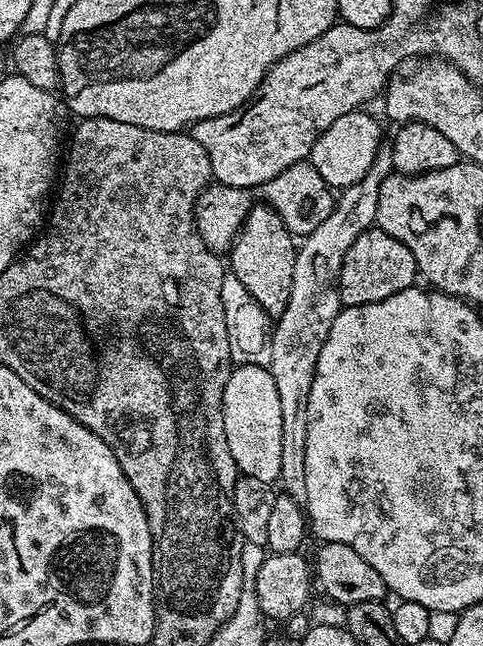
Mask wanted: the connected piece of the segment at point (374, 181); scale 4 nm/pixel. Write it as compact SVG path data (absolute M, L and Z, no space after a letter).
M382 142L375 152L366 176L358 183L341 189L329 218L317 230L303 239L297 249L294 266L294 285L286 310L277 317L269 341L268 369L274 378L281 399L282 455L279 487L283 495L296 504L307 505L306 487L306 407L309 405L310 386L316 372L318 354L326 336L340 313L339 281L346 251L354 240L375 225L378 208L378 193L386 178L395 173L391 143Z

